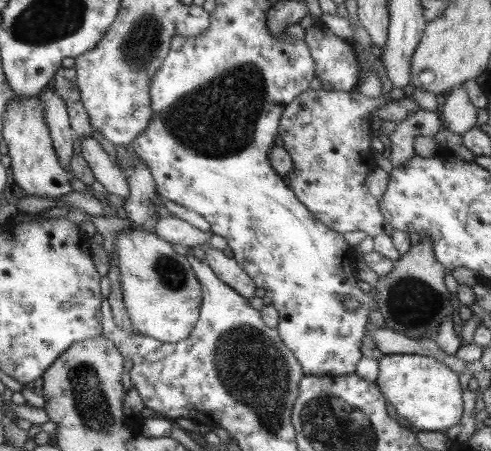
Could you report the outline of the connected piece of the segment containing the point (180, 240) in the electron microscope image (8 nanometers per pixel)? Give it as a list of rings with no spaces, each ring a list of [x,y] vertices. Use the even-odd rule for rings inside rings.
[[[173,215],[159,218],[155,223],[153,233],[170,245],[179,244],[188,249],[205,244],[213,236],[210,231],[201,232]]]

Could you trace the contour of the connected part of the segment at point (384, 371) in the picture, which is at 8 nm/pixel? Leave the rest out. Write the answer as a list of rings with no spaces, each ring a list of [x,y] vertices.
[[[418,354],[381,355],[375,380],[381,396],[395,408],[397,419],[407,420],[423,432],[444,433],[462,414],[462,390],[458,375],[435,358]]]

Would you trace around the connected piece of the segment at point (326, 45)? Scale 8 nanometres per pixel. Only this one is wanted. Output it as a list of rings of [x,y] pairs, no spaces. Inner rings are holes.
[[[324,24],[305,31],[305,45],[315,62],[315,76],[333,90],[350,92],[359,85],[359,65],[351,43],[337,37]]]

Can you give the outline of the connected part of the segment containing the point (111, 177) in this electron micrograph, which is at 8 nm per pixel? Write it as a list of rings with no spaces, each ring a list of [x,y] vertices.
[[[91,136],[79,140],[80,156],[87,164],[94,179],[103,185],[106,192],[122,196],[125,200],[129,195],[124,174],[121,174],[115,162],[101,149],[101,146]]]

